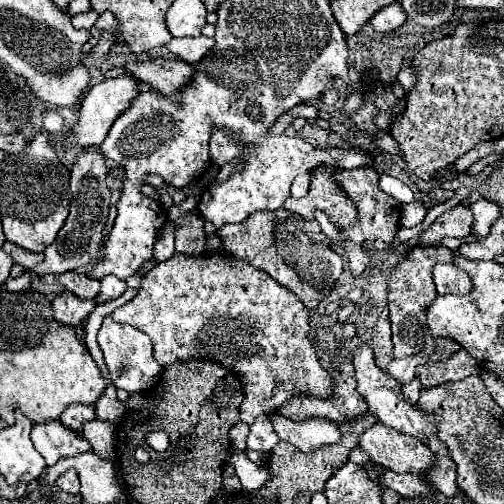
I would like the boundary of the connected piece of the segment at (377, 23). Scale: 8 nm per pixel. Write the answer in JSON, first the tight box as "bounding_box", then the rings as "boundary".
{"bounding_box":[370,3,406,31],"boundary":[[[392,3],[384,9],[380,9],[380,13],[374,13],[370,25],[374,31],[392,31],[396,27],[400,27],[406,21],[406,13],[402,11],[402,7],[398,3]]]}

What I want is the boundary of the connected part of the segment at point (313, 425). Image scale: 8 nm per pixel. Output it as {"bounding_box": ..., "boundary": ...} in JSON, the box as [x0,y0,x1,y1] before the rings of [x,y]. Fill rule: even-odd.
{"bounding_box":[269,414,341,452],"boundary":[[[270,414],[269,417],[278,437],[303,452],[336,444],[341,439],[336,423],[324,417],[312,417],[300,422],[293,422],[278,414]]]}

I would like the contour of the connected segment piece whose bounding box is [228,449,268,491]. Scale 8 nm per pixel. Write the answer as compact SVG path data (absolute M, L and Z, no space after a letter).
M232 449L228 463L234 467L236 475L240 477L240 483L246 491L254 491L258 487L262 487L268 481L268 471L266 467L260 467L256 463L252 463L244 451L240 449Z

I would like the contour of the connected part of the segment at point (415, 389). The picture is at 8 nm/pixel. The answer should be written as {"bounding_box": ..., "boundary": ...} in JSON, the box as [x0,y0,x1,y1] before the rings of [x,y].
{"bounding_box":[402,379,422,405],"boundary":[[[418,379],[402,385],[402,393],[404,393],[404,397],[408,397],[408,399],[412,401],[412,405],[418,403],[418,393],[420,393],[420,389],[422,389],[422,387],[420,387],[420,381],[418,381]]]}

